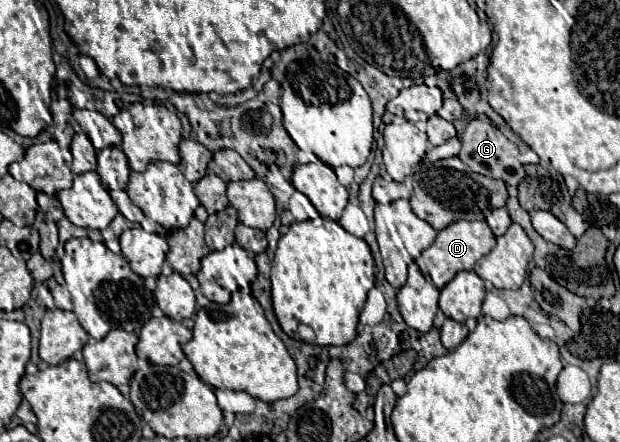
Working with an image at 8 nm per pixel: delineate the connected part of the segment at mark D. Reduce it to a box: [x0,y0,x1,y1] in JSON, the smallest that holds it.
[417,221,495,289]

